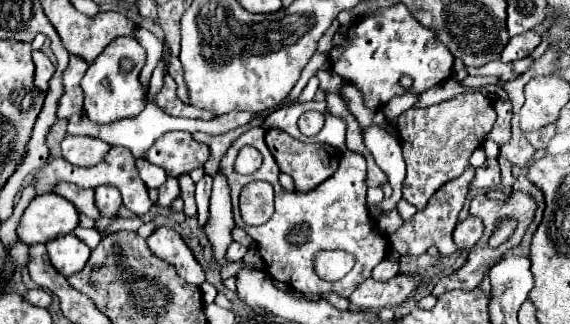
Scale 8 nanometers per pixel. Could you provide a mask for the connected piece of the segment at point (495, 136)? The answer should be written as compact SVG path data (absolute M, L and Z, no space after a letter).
M496 100L494 102L494 110L496 111L497 119L492 130L490 130L490 134L488 134L488 138L494 140L501 147L512 136L512 132L510 132L510 118L512 118L510 102L508 100Z

